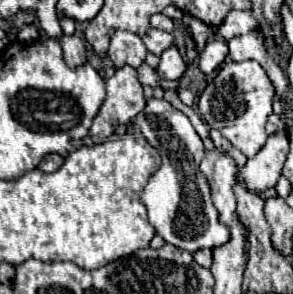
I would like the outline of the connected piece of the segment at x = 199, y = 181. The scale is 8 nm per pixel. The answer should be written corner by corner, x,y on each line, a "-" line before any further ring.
151,98
145,110
137,114
135,126
147,138
147,142
157,148
161,156
159,170
149,178
149,184
137,194
137,198
147,206
149,224
155,232
175,248
195,254
201,248
219,248
229,242
229,226
219,222
219,212
211,202
207,178
201,174
199,164
205,156
203,142
189,118
173,108
167,100

